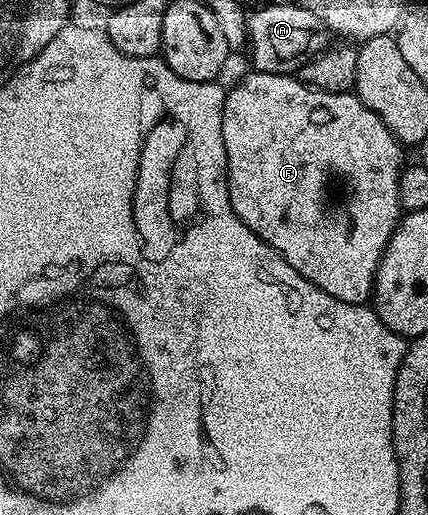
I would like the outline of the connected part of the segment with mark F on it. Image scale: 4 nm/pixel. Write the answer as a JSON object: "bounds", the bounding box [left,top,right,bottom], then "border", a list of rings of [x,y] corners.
{"bounds":[221,72,404,306],"border":[[[251,72],[248,78],[243,78],[235,87],[227,90],[227,99],[223,101],[223,119],[221,132],[225,140],[227,153],[227,187],[229,200],[233,212],[237,212],[239,219],[249,227],[265,244],[269,244],[280,254],[305,280],[317,284],[321,292],[329,292],[329,296],[337,296],[337,300],[345,300],[349,304],[358,306],[366,303],[372,297],[375,285],[375,273],[379,261],[383,258],[385,248],[393,236],[395,227],[399,225],[401,217],[401,203],[399,200],[399,175],[404,169],[404,147],[385,128],[381,116],[369,108],[365,108],[363,101],[354,92],[334,94],[317,90],[308,86],[306,82],[289,74],[260,74]]]}

